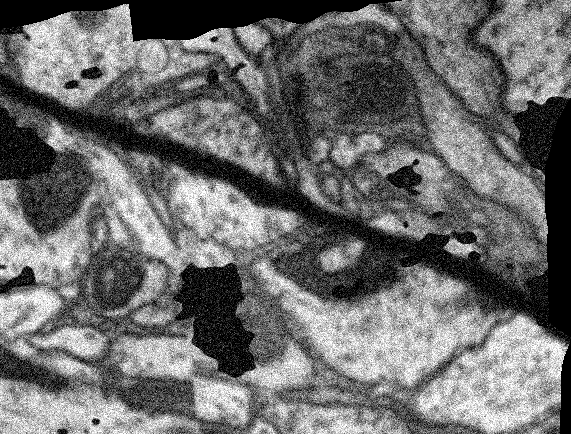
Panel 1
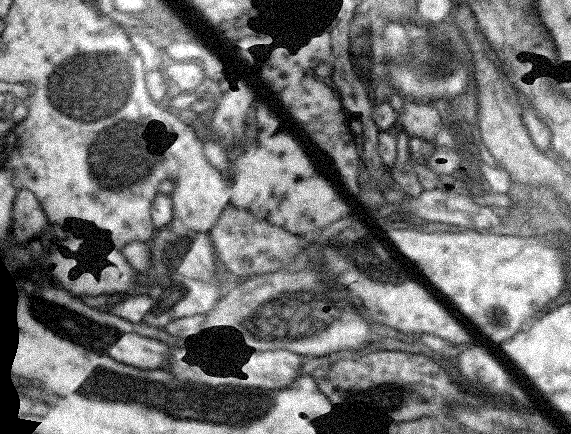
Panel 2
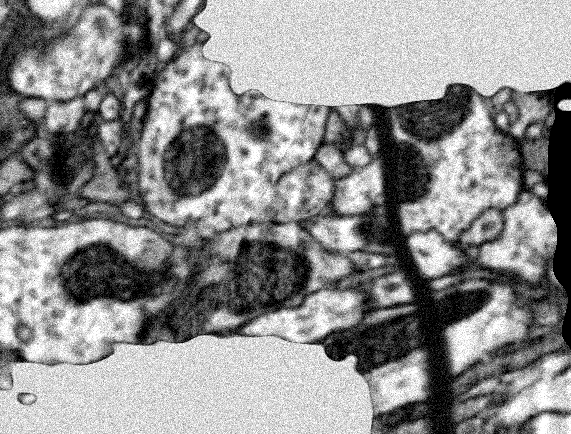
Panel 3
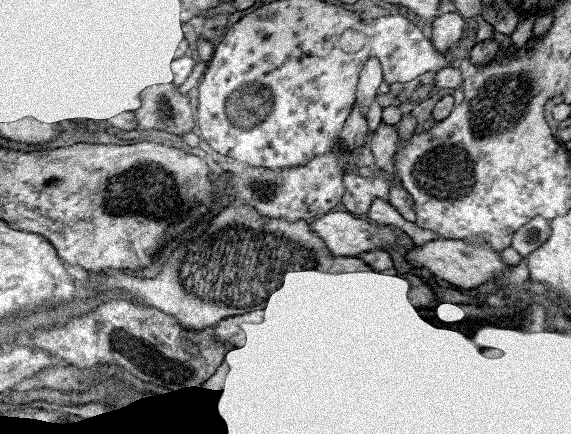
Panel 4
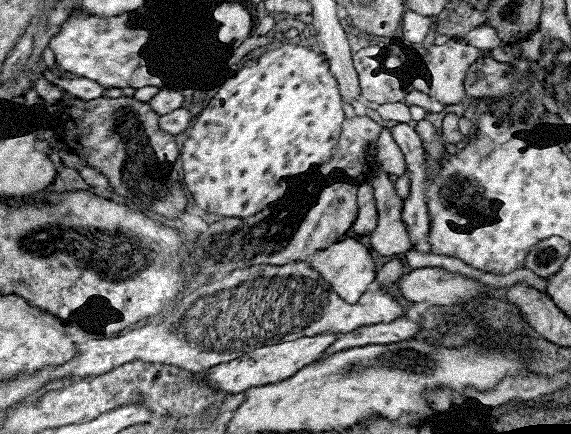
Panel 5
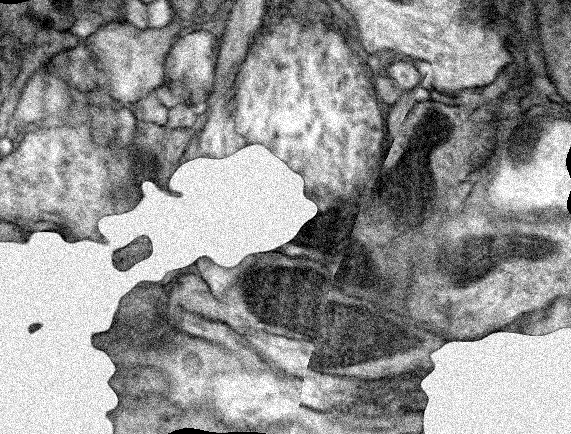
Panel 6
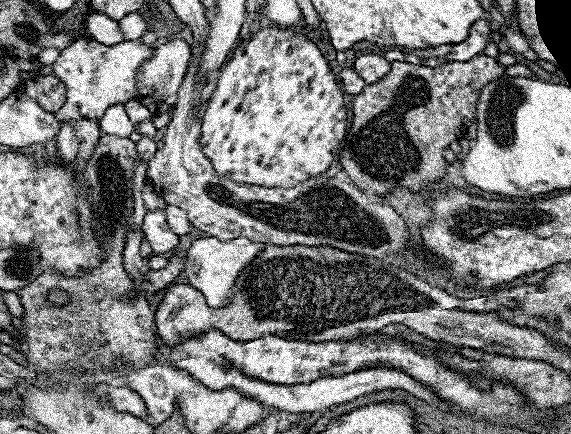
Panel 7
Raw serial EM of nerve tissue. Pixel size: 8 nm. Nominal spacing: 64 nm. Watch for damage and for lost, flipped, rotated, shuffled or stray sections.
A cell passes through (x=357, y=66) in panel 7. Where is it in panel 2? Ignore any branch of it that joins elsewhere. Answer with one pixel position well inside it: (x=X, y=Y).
(x=384, y=117)

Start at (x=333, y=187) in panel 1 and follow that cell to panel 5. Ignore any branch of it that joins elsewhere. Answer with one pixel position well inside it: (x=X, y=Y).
(x=176, y=123)

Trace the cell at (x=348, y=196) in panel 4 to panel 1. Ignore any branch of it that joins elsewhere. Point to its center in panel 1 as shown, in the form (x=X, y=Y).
(x=22, y=185)

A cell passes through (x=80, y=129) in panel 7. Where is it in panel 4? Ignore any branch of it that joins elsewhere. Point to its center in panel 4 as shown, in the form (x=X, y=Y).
(x=443, y=108)

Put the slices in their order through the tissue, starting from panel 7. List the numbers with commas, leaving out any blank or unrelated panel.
7, 6, 5, 4, 3, 2, 1

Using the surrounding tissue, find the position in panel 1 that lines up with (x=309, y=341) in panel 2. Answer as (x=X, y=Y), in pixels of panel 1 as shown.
(x=268, y=379)

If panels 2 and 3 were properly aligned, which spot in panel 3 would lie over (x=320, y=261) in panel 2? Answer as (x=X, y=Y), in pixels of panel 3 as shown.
(x=211, y=260)

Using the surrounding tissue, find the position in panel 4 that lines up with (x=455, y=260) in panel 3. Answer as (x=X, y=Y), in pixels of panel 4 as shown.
(x=509, y=266)

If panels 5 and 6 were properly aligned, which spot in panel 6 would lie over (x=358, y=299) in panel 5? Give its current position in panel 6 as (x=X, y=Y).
(x=210, y=285)

